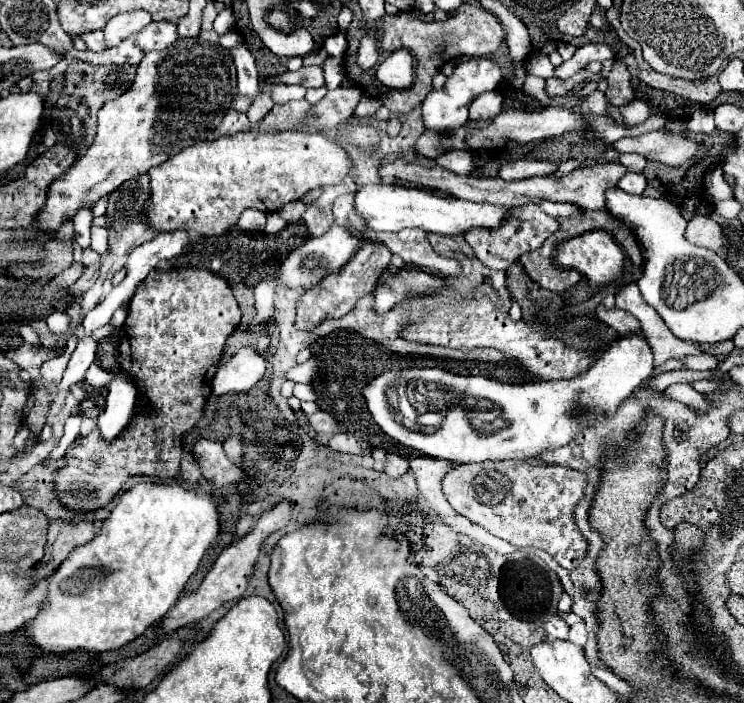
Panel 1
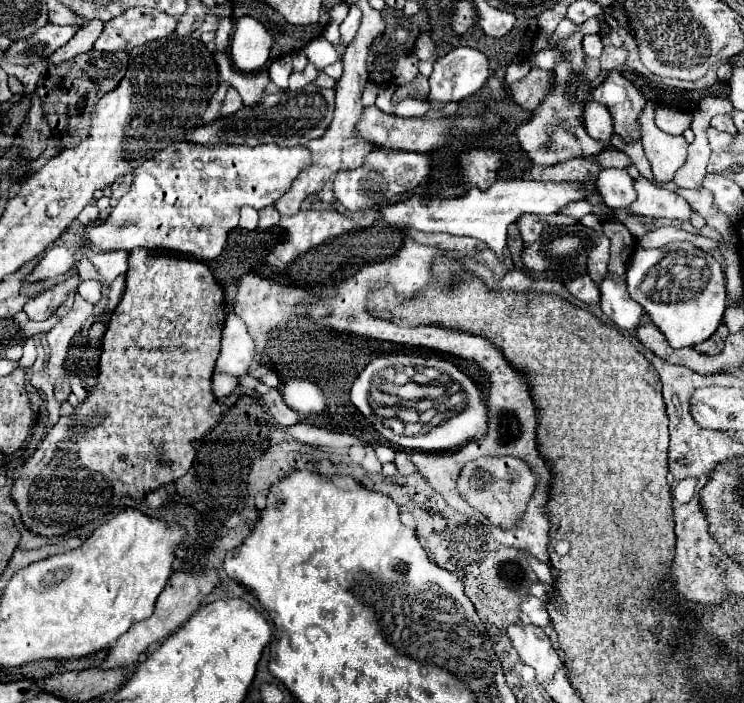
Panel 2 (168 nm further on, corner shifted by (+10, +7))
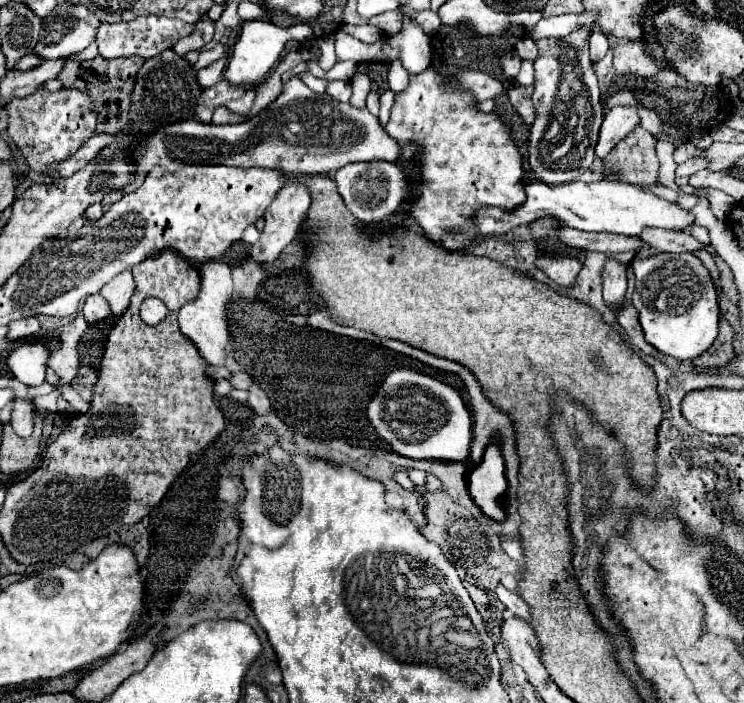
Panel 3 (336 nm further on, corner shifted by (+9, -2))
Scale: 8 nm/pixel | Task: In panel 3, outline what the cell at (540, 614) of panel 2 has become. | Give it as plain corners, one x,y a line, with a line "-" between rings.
498,585
496,587
496,595
498,595
498,599
502,601
502,605
512,613
512,615
518,615
518,617
522,617
522,619
530,619
530,609
528,609
528,605
516,595
516,593
512,593
512,591
508,591
504,585

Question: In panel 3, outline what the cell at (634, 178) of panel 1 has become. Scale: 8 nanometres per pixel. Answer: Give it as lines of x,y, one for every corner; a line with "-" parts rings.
646,229
640,239
644,239
654,251
672,251
672,253
682,253
682,251
702,251
706,249
710,255
718,255
716,249
712,245
704,245
700,241
696,241
690,233
686,231
660,231
660,229

